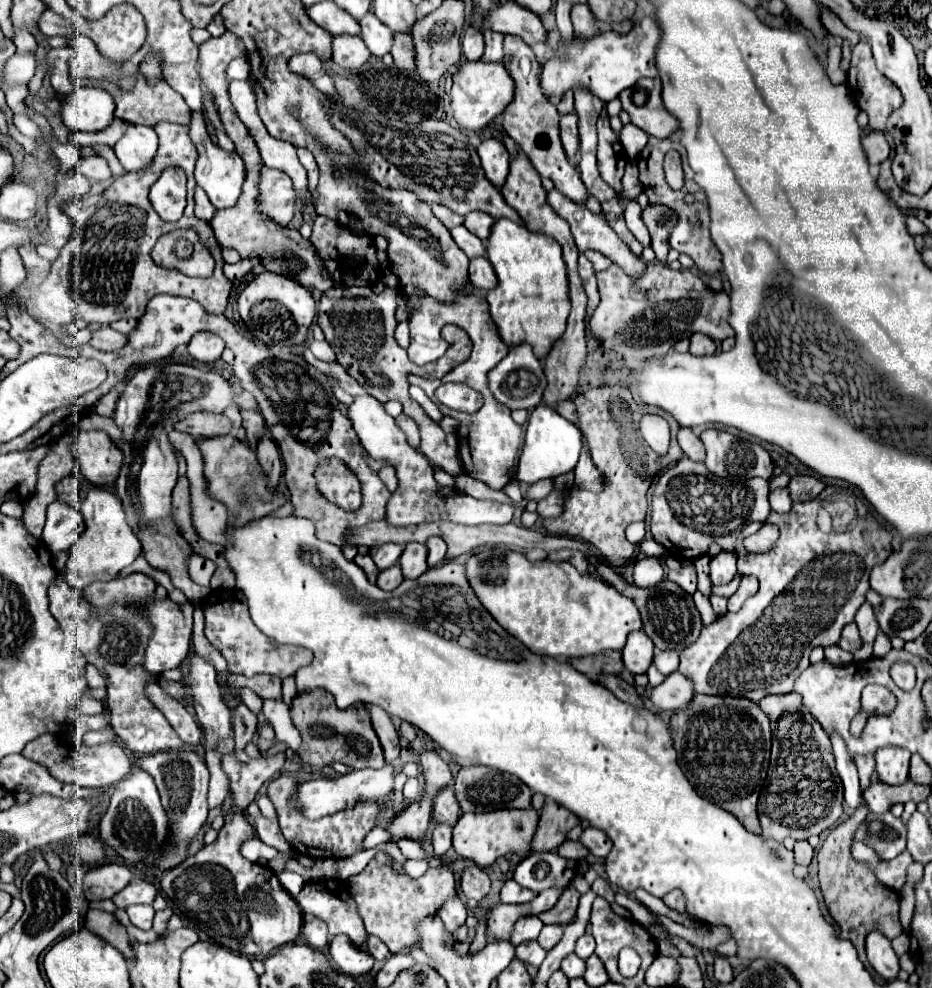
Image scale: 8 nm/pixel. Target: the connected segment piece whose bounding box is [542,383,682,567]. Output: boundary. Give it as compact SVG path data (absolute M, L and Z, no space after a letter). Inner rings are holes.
M620 383L588 389L588 391L580 393L574 399L574 403L576 403L576 411L578 411L580 429L584 431L584 435L588 437L588 443L590 443L590 453L592 453L594 465L602 471L602 475L606 475L606 491L588 493L588 491L572 489L570 495L566 497L562 517L544 519L542 523L544 523L544 529L552 535L578 537L578 539L590 543L592 547L598 549L600 557L608 565L620 567L626 561L630 561L632 555L636 553L636 545L632 545L626 539L624 529L632 521L644 521L646 511L648 511L646 493L648 493L648 487L650 487L654 475L658 475L660 469L664 469L666 465L682 459L682 449L676 441L676 433L678 433L680 425L676 419L672 419L670 413L664 413L662 409L656 409L652 405L636 403L632 393L628 389L624 389ZM644 413L658 413L670 423L672 443L670 443L668 455L664 455L664 457L656 455L640 437L638 421Z

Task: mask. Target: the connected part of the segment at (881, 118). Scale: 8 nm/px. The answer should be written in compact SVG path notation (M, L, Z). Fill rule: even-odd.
M860 39L860 43L852 49L852 63L850 65L854 69L854 73L848 75L848 87L850 87L852 99L856 101L856 105L862 111L866 111L866 115L870 119L870 129L886 131L886 119L888 119L888 115L896 107L902 105L902 93L900 93L900 89L888 77L884 77L876 69L876 63L874 63L874 57L872 57L872 51L870 51L870 45L864 39Z

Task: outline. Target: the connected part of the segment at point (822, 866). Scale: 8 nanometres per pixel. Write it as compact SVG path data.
M862 801L860 809L854 811L854 815L852 815L848 821L840 823L838 827L834 827L834 829L828 833L828 837L824 839L824 843L822 843L820 851L818 851L818 879L820 879L820 889L822 889L824 903L826 903L828 911L830 911L830 915L832 915L832 919L834 919L836 925L838 925L838 937L844 937L844 939L852 941L852 945L858 949L858 957L864 961L866 967L870 967L870 965L866 963L866 957L864 957L864 939L866 939L866 935L868 935L870 931L882 931L882 933L886 933L888 939L894 939L894 937L898 937L898 935L902 933L902 925L900 925L900 917L898 917L898 903L900 903L898 893L896 893L894 889L884 887L884 885L872 875L870 867L868 867L866 863L862 863L862 861L856 861L856 859L852 857L852 853L850 853L852 835L854 835L854 831L856 831L856 825L860 825L860 823L864 821L864 817L868 815L868 811L870 811L870 809L868 809L868 807L864 805L864 801Z

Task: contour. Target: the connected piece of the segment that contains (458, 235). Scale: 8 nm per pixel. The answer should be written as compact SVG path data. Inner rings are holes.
M464 225L454 227L450 233L452 233L454 241L458 243L458 247L460 247L470 259L476 259L476 257L486 255L486 247L484 247L484 243L482 243L474 233L470 233Z

